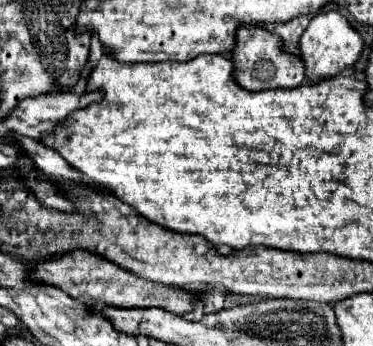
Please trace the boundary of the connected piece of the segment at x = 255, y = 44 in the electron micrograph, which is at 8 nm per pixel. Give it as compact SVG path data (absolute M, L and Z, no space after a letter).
M259 24L239 26L235 34L235 50L231 54L235 66L235 82L239 82L241 88L247 88L251 92L269 88L297 88L305 82L303 62L297 56L283 52L279 36L263 30Z

